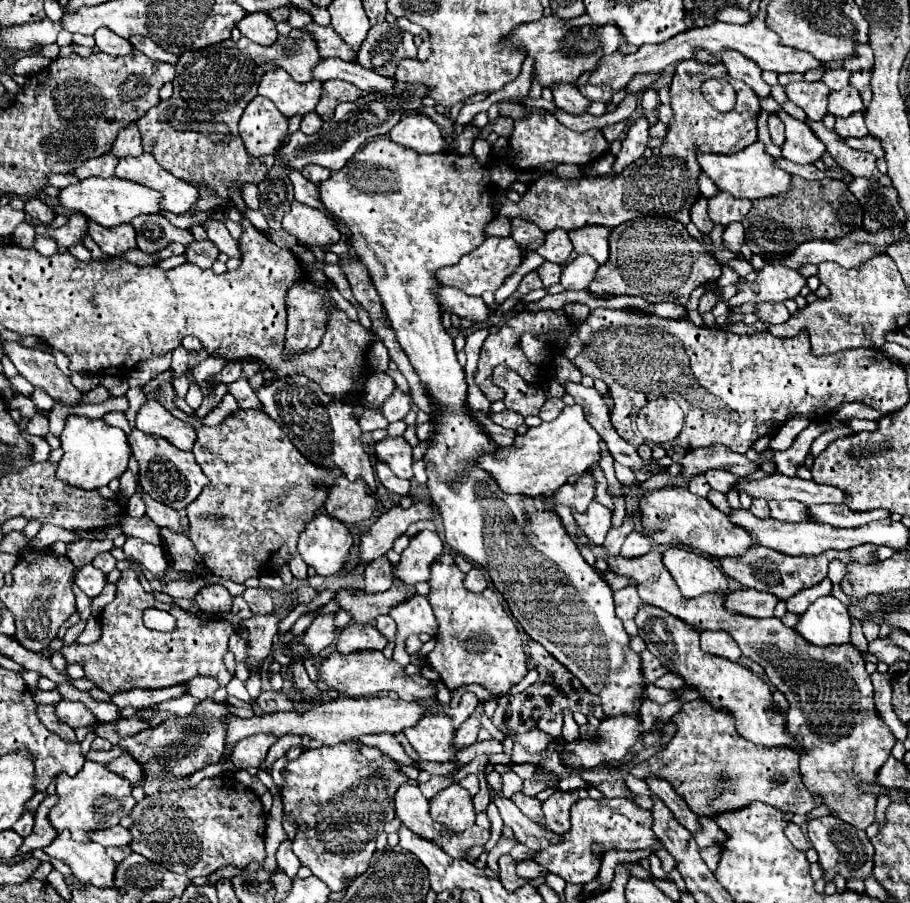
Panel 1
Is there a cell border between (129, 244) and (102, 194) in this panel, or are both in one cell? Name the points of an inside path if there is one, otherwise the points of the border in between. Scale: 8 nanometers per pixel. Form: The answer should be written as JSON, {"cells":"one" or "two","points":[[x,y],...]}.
{"cells":"two","points":[[88,219],[91,219],[93,222],[96,222],[97,224],[106,227],[115,227],[121,224],[131,223]]}

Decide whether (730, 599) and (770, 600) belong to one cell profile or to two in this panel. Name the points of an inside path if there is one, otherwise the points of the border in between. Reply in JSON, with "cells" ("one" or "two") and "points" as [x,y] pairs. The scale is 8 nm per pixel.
{"cells":"one","points":[[758,598]]}

